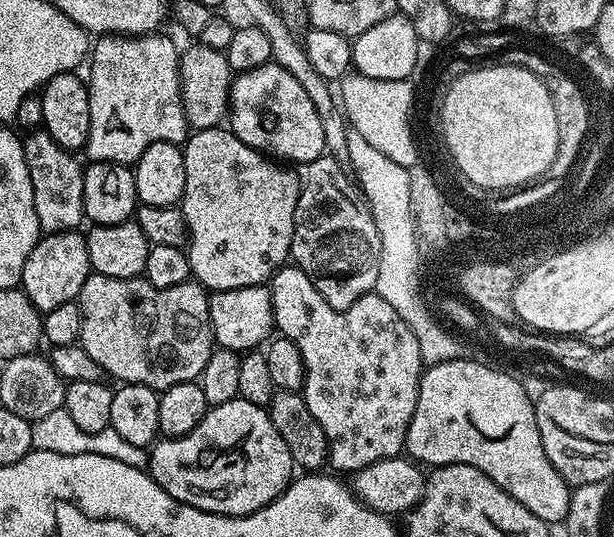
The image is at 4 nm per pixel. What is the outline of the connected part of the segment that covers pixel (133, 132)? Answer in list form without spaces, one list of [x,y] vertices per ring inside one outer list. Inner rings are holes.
[[[164,32],[97,37],[87,66],[90,136],[86,154],[91,161],[135,164],[150,144],[187,142],[190,127],[182,108],[180,50]]]

